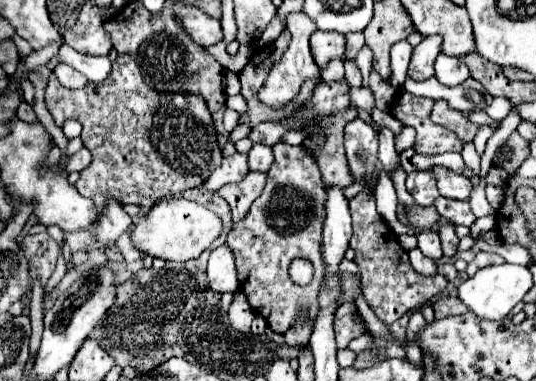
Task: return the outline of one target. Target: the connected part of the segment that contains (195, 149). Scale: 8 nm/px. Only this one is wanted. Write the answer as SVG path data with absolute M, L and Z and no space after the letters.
M119 55L119 65L113 65L111 81L103 83L89 82L82 89L63 87L52 73L45 89L45 103L51 111L55 123L61 127L65 119L79 119L83 125L83 143L93 153L93 163L81 171L75 189L93 199L97 211L105 207L105 201L115 197L121 203L135 203L139 207L153 207L157 201L179 195L187 189L195 189L205 183L205 177L217 169L223 161L223 153L219 151L217 133L213 129L213 117L205 105L201 95L189 93L157 93L149 89L141 77L141 69L137 61L129 55Z

